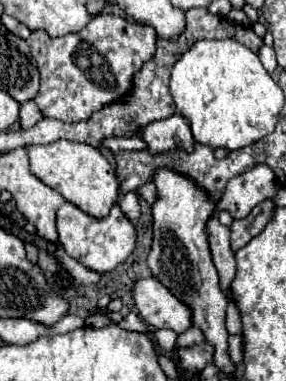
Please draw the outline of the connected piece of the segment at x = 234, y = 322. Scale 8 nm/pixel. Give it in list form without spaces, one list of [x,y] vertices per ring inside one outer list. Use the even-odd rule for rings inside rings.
[[[229,301],[229,307],[227,307],[227,317],[225,317],[225,325],[227,325],[227,331],[231,335],[241,335],[241,317],[237,313],[237,305],[233,301]]]

